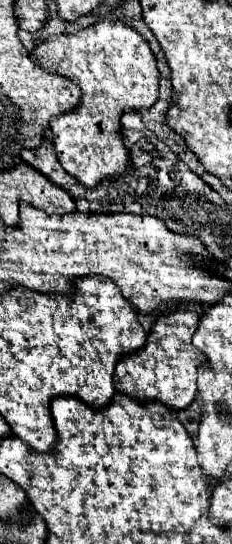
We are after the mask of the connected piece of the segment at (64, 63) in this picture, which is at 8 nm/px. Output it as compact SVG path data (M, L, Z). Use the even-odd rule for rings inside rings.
M99 22L73 36L51 36L49 40L39 42L33 52L33 58L43 70L57 72L75 82L83 94L81 104L79 108L75 108L75 112L51 120L53 146L61 166L71 176L75 176L85 188L95 188L105 180L119 180L121 176L129 176L135 168L131 164L131 154L123 144L121 116L127 110L147 110L159 98L159 70L149 44L139 36L137 30L133 30L127 24Z

